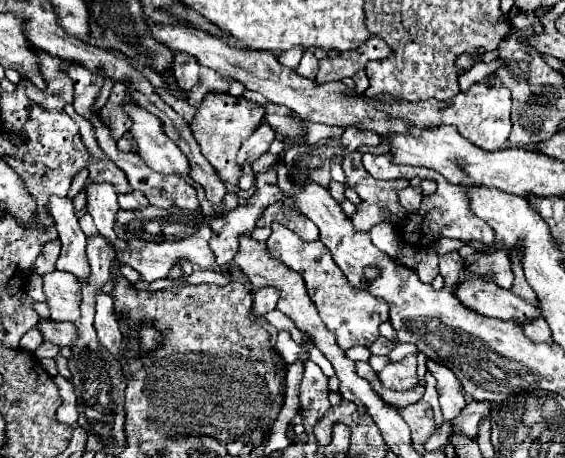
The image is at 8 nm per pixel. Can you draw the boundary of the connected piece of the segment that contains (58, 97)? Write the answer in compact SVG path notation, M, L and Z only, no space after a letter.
M40 50L40 68L44 68L44 80L48 80L47 88L43 93L28 80L22 80L18 86L23 87L26 96L44 107L48 103L56 110L63 110L66 104L72 104L74 82L66 76L66 72L60 70L60 62Z

